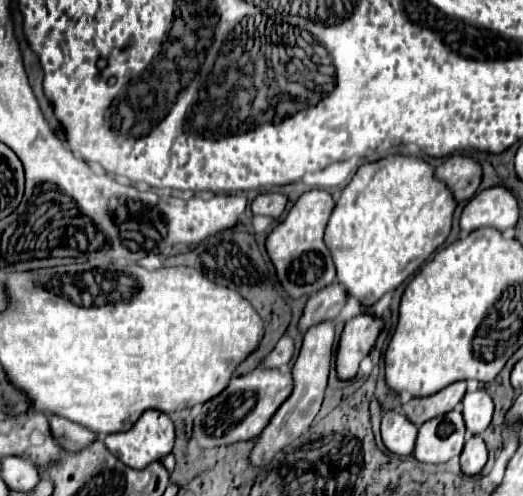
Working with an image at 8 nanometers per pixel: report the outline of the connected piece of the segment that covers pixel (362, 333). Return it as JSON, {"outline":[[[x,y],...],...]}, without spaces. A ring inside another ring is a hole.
{"outline":[[[358,314],[348,320],[336,350],[336,374],[338,380],[352,380],[358,372],[362,358],[370,352],[382,330],[382,320],[370,314]]]}

